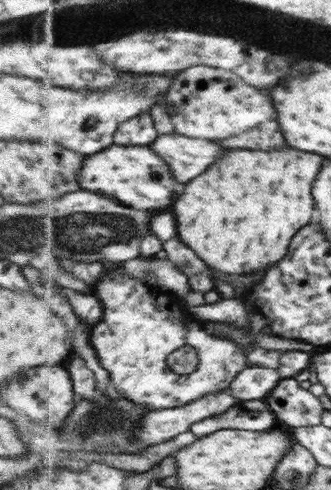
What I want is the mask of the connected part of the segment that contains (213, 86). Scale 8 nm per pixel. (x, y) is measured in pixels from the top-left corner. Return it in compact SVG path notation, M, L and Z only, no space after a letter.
M209 65L180 72L166 94L165 105L173 116L177 132L213 141L241 135L263 123L277 120L279 116L270 92L253 87L233 70Z

